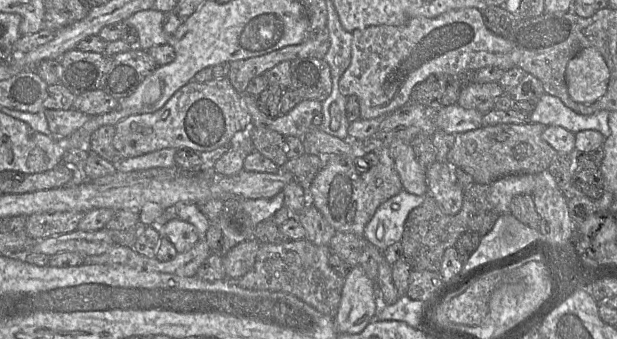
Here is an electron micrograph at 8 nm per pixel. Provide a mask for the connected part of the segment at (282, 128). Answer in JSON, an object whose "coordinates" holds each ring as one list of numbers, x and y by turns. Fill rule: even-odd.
{"coordinates":[[241,94,241,103,251,116,251,126,266,127,284,137,295,136,302,139,312,127,313,118,322,110,322,102,302,100,287,114,272,119,259,109,257,98]]}

